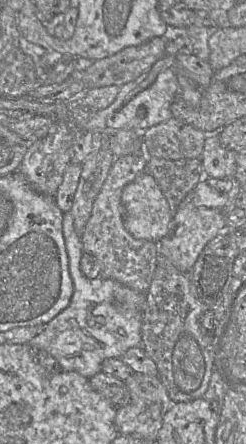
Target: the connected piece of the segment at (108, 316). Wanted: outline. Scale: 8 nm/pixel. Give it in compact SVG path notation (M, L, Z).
M70 211L64 213L63 236L69 259L69 271L74 285L74 291L68 306L49 321L44 330L32 338L28 345L34 350L47 351L59 363L62 371L75 371L87 379L101 371L102 363L108 358L121 358L130 348L142 344L143 309L145 294L139 293L113 279L98 277L87 278L81 271L83 247L81 236L76 232L73 215Z

